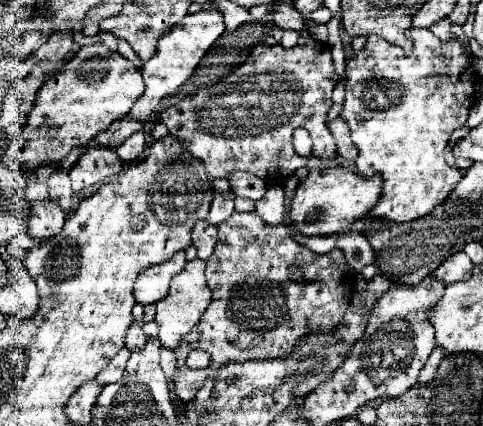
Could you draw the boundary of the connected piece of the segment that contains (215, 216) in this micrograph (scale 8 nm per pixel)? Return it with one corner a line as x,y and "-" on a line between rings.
215,193
213,201
211,201
211,211
207,215
207,221
213,223
213,225
219,225
223,223
225,219
229,219
229,215
235,211
233,209
233,195
221,195
221,193

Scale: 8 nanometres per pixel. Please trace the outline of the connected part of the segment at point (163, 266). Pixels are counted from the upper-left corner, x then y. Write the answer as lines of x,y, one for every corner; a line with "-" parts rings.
179,251
169,261
153,265
141,272
137,283
135,283
135,299
137,299
137,303
149,305
149,303
161,301
169,291
171,277
177,275
179,271
183,271
185,263
187,263
185,251

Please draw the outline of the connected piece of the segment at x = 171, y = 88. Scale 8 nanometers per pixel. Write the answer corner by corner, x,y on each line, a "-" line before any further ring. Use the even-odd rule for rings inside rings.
197,11
197,13
189,13
185,15
169,33
165,33
159,41
157,41
157,49
155,55
145,61
143,65
143,79
145,79
145,95
141,95
137,99
137,103
131,109
131,115
135,119
141,119
141,123
145,123
149,119
149,115
153,113
153,109
159,105
159,101
163,97
169,97
175,93
175,89
179,85
183,85
191,73
197,69
199,61
203,59
203,55
209,51
209,47
221,37
221,33
225,31
223,25
223,15
219,11

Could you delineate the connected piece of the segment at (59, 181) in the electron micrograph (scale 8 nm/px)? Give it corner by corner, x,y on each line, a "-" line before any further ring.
61,171
61,175
53,175
53,179
49,179
47,187
49,187
49,197
53,201
57,201
65,213
69,213
73,207
73,197
71,197
73,191
71,191
67,171

